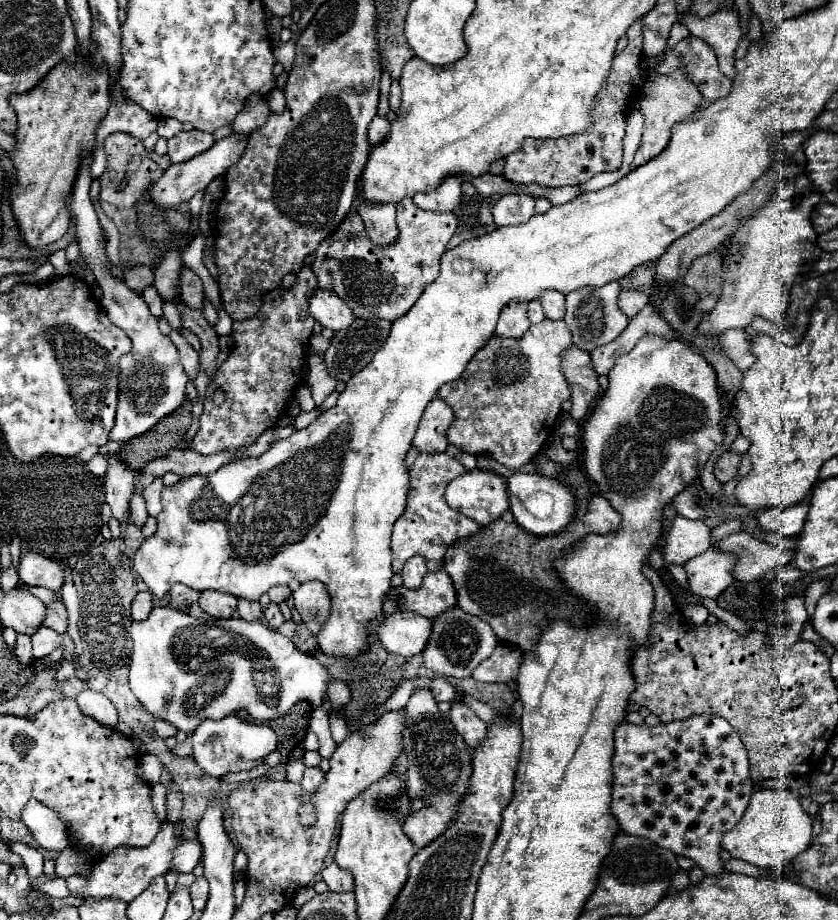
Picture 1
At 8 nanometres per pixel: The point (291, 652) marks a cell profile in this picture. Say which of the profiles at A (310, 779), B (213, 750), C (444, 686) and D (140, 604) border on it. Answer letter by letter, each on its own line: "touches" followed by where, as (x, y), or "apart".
A: apart
B: touches (212, 719)
C: apart
D: touches (146, 617)

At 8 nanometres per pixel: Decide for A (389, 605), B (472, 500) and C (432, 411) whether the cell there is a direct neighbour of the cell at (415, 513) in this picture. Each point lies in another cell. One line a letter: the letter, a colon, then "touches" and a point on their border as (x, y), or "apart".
A: touches (435, 570)
B: touches (455, 509)
C: touches (431, 452)

